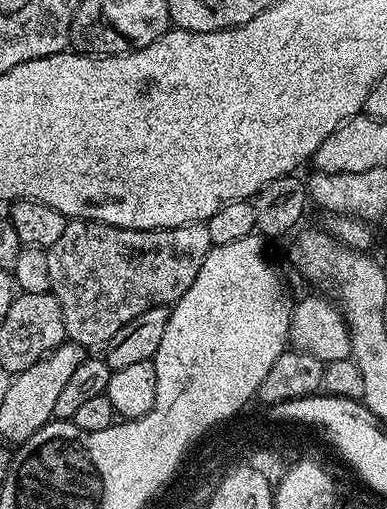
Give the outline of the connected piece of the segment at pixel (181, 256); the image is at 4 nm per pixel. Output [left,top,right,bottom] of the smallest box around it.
[47,219,212,349]

